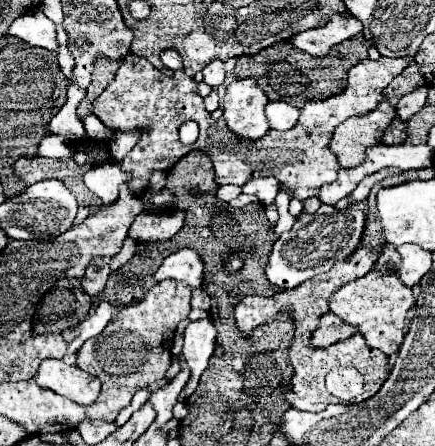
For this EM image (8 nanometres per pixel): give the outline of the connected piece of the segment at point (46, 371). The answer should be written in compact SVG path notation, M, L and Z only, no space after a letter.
M45 360L39 366L35 380L39 386L49 388L81 406L91 406L101 390L101 382L95 376L83 372L79 366L69 366L63 360Z

